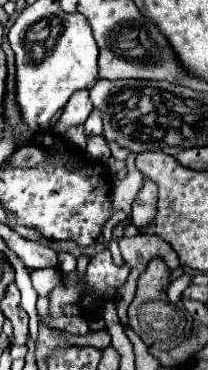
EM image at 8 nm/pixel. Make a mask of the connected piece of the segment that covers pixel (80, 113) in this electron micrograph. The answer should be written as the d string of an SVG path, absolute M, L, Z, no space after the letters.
M84 89L84 93L74 93L72 101L68 101L68 105L66 105L66 109L62 113L60 123L52 131L54 133L64 133L72 125L82 125L88 119L92 107L94 105L92 105L92 101L88 97L88 89Z

